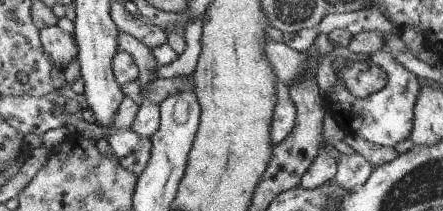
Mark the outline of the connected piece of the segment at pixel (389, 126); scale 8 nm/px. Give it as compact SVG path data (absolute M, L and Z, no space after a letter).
M385 48L373 52L368 56L368 59L386 72L384 88L358 100L344 88L340 78L336 78L330 94L326 94L322 98L324 100L323 110L331 116L342 131L360 136L376 146L393 147L400 140L409 138L412 128L413 106L416 96L418 96L420 79L394 60L391 54L385 51Z

